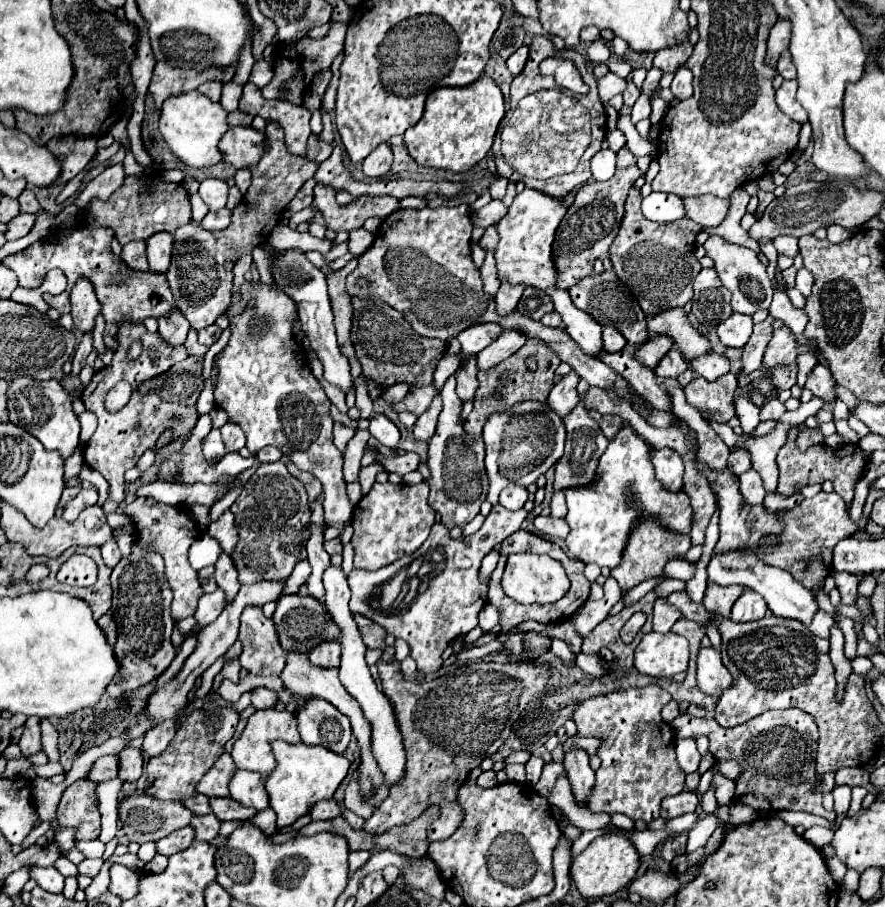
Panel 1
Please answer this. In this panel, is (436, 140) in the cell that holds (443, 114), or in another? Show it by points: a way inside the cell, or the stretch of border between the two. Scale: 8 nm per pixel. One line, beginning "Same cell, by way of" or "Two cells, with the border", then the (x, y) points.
Same cell, by way of (443, 129)

